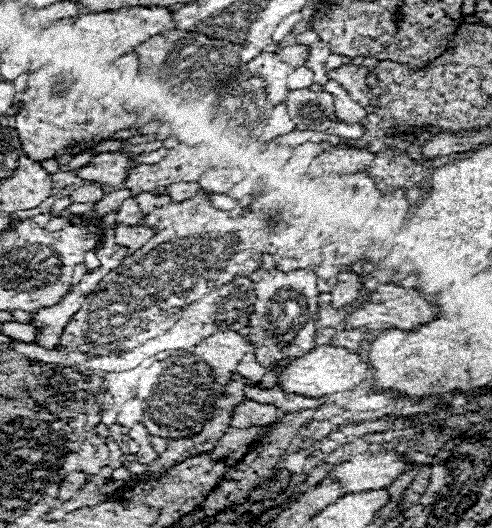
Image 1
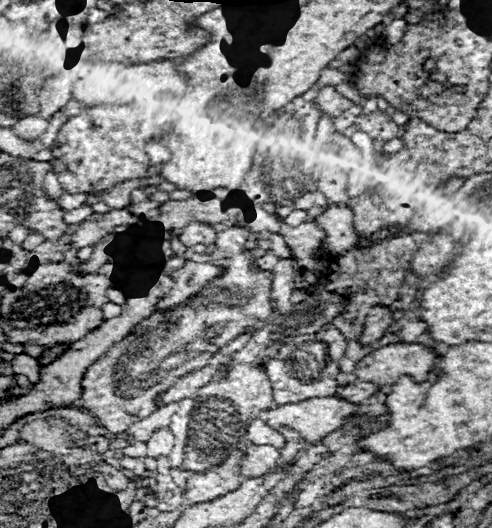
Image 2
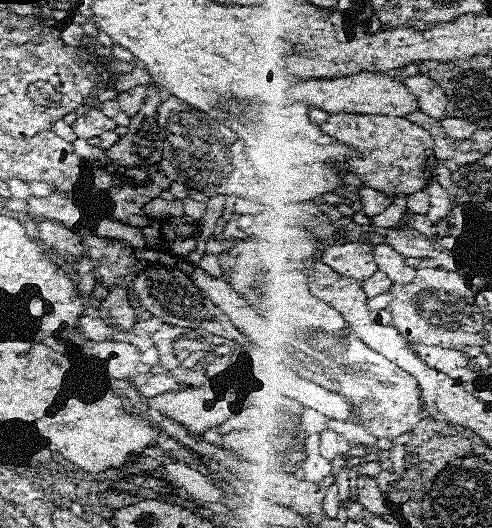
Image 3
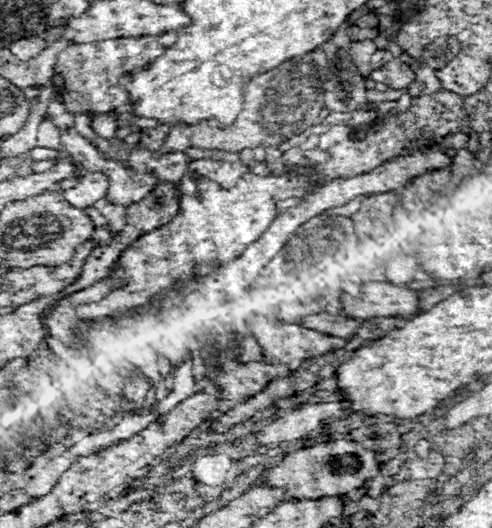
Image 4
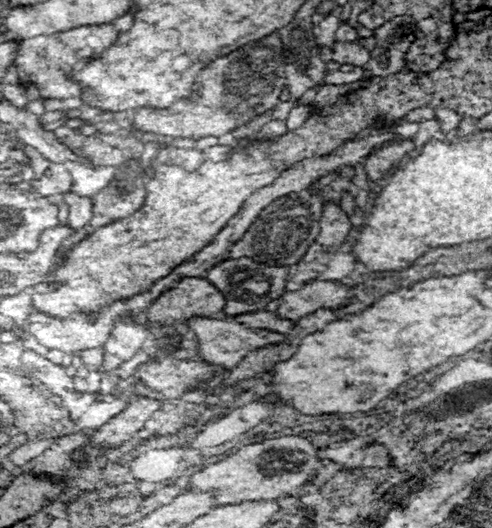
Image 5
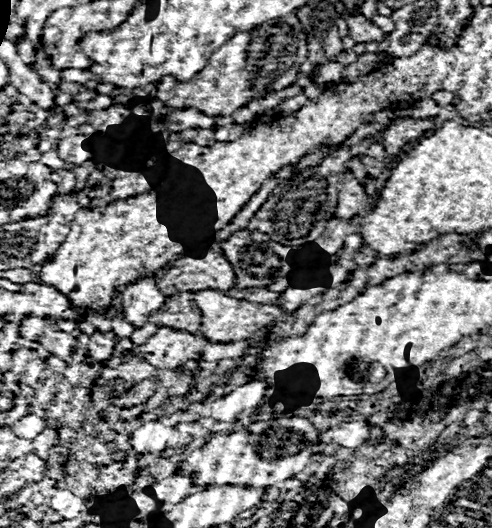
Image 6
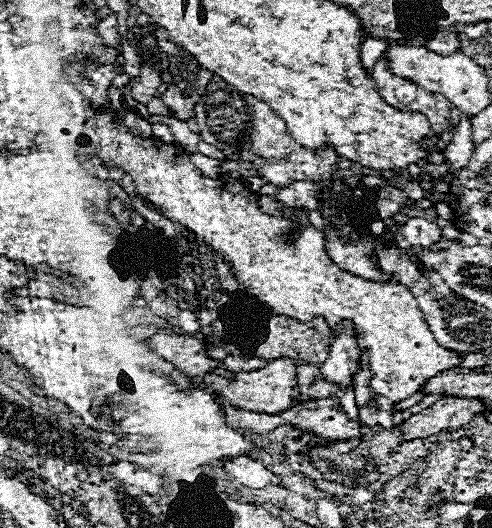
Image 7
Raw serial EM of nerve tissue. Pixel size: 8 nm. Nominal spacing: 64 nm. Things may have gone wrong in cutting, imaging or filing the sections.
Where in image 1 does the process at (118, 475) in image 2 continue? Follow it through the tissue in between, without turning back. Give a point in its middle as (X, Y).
(94, 454)

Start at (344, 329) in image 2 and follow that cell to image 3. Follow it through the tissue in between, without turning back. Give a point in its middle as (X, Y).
(113, 265)

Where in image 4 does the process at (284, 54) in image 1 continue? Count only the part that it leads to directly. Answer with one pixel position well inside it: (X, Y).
(362, 53)

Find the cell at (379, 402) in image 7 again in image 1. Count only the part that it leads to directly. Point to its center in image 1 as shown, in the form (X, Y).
(71, 484)

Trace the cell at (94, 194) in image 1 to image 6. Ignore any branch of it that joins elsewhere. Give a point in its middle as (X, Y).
(75, 150)

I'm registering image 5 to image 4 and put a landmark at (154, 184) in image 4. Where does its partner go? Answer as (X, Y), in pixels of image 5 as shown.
(117, 174)

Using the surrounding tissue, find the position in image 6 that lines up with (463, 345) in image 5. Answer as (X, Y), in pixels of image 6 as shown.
(475, 331)

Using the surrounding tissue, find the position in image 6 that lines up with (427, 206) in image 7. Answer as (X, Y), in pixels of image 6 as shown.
(69, 122)

